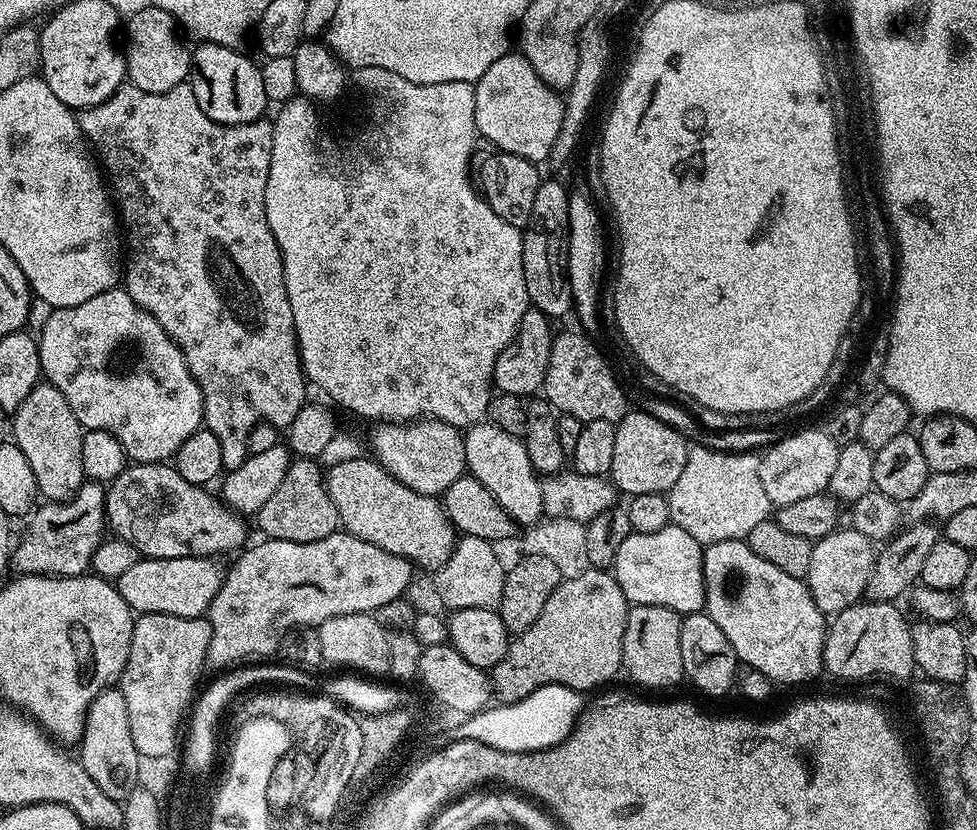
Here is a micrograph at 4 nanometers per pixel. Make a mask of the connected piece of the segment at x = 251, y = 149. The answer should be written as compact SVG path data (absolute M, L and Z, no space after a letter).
M125 82L120 85L113 96L106 98L106 102L93 108L83 109L78 119L80 131L84 133L85 140L94 149L106 173L106 180L110 185L115 207L118 209L118 220L122 225L122 240L126 245L126 255L122 260L122 287L130 294L130 298L134 298L137 306L149 312L164 327L168 337L182 350L186 358L186 366L194 382L198 382L202 390L203 427L209 428L214 438L218 438L218 443L222 446L224 469L231 470L242 466L242 462L250 455L248 439L255 427L265 423L272 424L277 430L287 429L288 424L294 422L294 414L298 414L298 410L302 410L306 403L306 397L304 397L306 377L304 365L300 363L300 347L296 345L294 314L290 310L290 298L286 294L282 254L270 230L270 222L266 222L266 182L270 174L272 120L261 118L249 124L214 122L206 118L206 114L202 114L202 106L198 106L198 98L194 98L194 90L188 82L174 86L174 90L166 90L162 94L150 94L146 90L138 90L138 86Z

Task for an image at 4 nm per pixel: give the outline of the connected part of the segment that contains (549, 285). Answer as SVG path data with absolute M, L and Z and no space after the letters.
M541 179L538 194L534 194L534 210L530 214L530 222L523 229L522 235L522 270L526 278L528 303L531 307L542 310L549 318L569 315L573 311L571 282L568 281L568 223L570 222L569 185L559 184L556 180Z

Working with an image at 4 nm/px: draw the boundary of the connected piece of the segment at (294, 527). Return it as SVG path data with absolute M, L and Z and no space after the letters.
M296 458L286 470L286 478L274 490L274 495L254 513L254 524L270 540L286 542L318 542L340 528L338 510L328 493L326 472L312 458Z

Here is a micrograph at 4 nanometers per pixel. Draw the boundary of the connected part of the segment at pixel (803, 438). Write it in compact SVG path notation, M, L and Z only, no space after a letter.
M823 430L816 432L796 432L785 440L780 440L768 453L759 457L762 487L766 490L769 501L774 506L781 506L790 502L801 501L811 495L818 495L827 489L830 478L834 474L834 466L838 466L840 448L825 434Z

